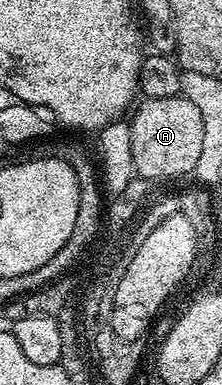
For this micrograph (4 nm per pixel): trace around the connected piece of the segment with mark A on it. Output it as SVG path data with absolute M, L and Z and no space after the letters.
M180 95L173 99L140 100L130 114L129 124L133 163L140 178L152 179L156 174L177 173L183 170L194 174L197 158L204 149L205 131L201 127L201 111L193 107L189 98Z

